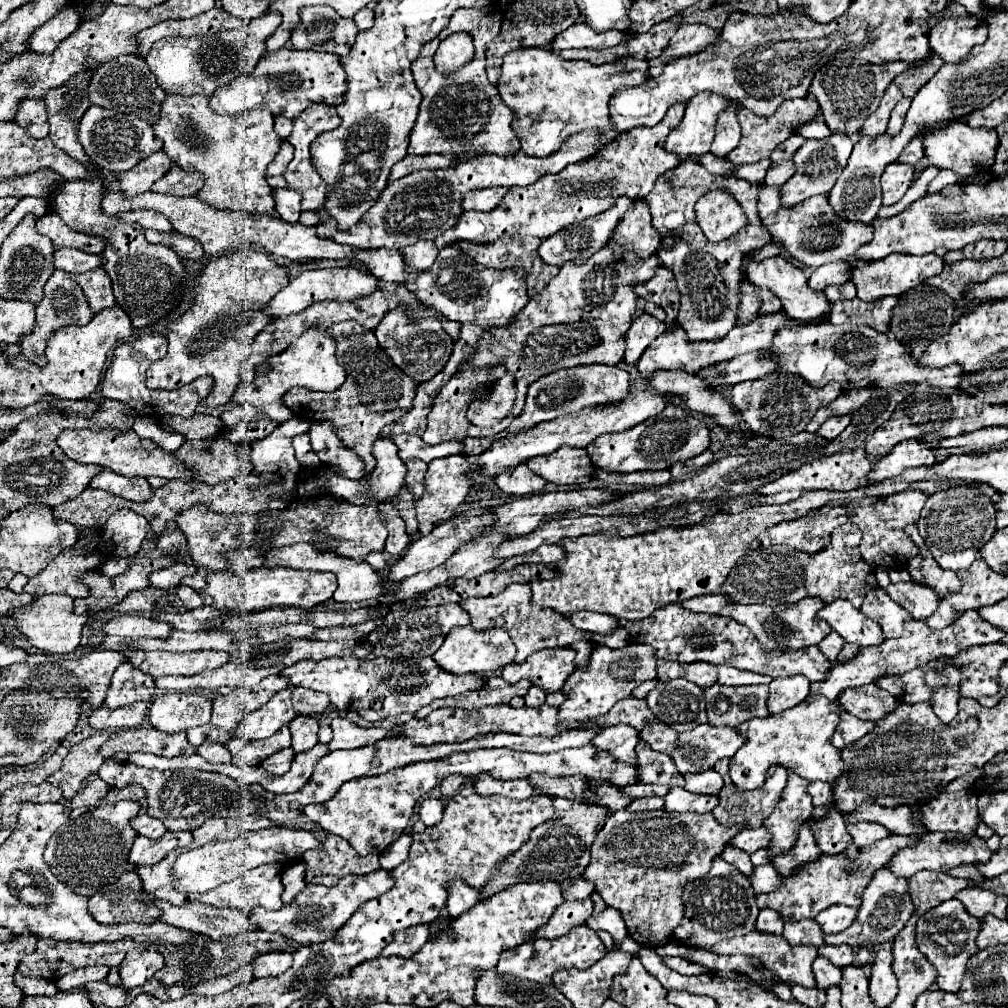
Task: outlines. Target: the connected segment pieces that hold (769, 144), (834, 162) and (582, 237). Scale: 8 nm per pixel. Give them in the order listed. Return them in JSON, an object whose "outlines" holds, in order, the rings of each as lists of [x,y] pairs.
{"outlines":[[[[806,96],[806,98],[796,98],[796,100],[790,100],[786,104],[782,104],[782,108],[778,108],[778,112],[772,116],[772,118],[760,118],[760,116],[754,116],[748,108],[740,108],[738,110],[738,122],[742,126],[742,138],[740,138],[740,144],[728,154],[728,158],[734,162],[734,164],[744,164],[744,162],[758,162],[762,158],[768,158],[772,154],[772,150],[782,142],[786,140],[788,136],[796,134],[798,126],[814,120],[820,112],[820,104],[814,96]]],[[[834,132],[824,140],[806,140],[802,148],[798,148],[798,152],[794,154],[794,166],[800,166],[802,170],[796,172],[790,180],[786,180],[780,186],[780,204],[786,208],[792,208],[794,204],[800,204],[810,196],[828,194],[836,184],[838,176],[842,174],[842,170],[846,168],[846,160],[850,152],[852,152],[852,142],[842,132]]],[[[620,196],[614,204],[614,208],[606,210],[604,214],[600,216],[594,216],[594,218],[588,218],[588,220],[582,220],[580,224],[572,224],[572,226],[566,226],[562,228],[560,232],[552,234],[550,238],[546,238],[538,252],[542,256],[542,260],[546,264],[554,264],[554,266],[562,266],[566,262],[572,262],[572,264],[584,264],[592,254],[596,254],[600,248],[604,248],[608,244],[608,240],[612,238],[618,222],[622,220],[622,216],[634,208],[634,200],[630,200],[628,196]]]]}

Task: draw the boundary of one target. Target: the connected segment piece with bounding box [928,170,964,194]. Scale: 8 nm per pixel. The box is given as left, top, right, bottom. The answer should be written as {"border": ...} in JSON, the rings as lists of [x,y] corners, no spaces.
{"border":[[[940,170],[938,176],[930,182],[928,186],[928,194],[936,194],[940,188],[948,186],[948,184],[956,184],[956,182],[962,182],[964,178],[958,178],[958,174],[952,174],[950,170]]]}

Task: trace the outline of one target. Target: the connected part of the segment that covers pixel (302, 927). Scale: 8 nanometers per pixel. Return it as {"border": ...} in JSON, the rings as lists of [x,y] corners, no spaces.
{"border":[[[374,870],[370,874],[350,874],[344,876],[336,886],[322,886],[322,884],[308,884],[290,904],[284,904],[280,910],[266,910],[266,908],[254,908],[250,912],[250,920],[256,928],[264,932],[280,932],[282,936],[298,942],[298,944],[314,944],[314,942],[326,942],[330,936],[334,936],[348,918],[366,902],[372,898],[378,898],[380,894],[388,892],[392,888],[392,876],[386,870]]]}

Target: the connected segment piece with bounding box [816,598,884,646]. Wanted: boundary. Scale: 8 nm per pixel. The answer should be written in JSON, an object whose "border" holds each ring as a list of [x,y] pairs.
{"border":[[[834,600],[830,604],[824,604],[822,610],[816,614],[818,620],[824,620],[836,630],[846,642],[856,644],[856,646],[870,646],[870,644],[880,644],[884,640],[884,634],[880,626],[862,616],[860,610],[852,608],[848,600]]]}

